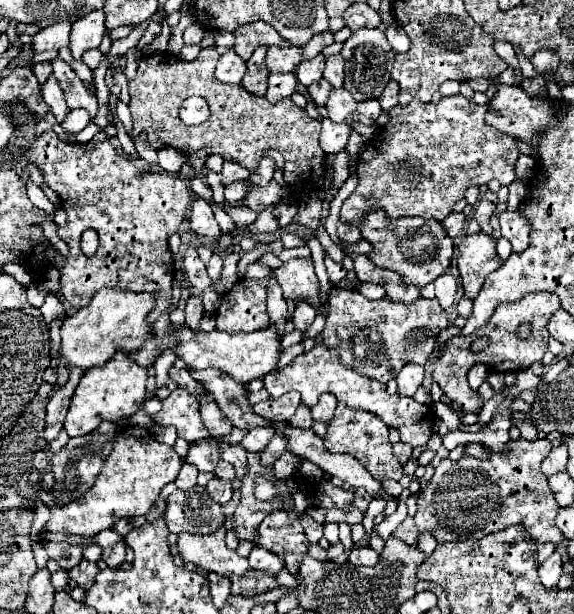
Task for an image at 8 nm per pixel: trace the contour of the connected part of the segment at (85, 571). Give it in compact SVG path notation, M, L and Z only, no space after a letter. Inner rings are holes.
M82 559L76 567L68 569L70 579L74 579L78 583L78 587L82 587L82 589L88 589L92 585L92 581L94 581L98 571L100 571L98 565L92 563L92 561L86 561L86 559Z

